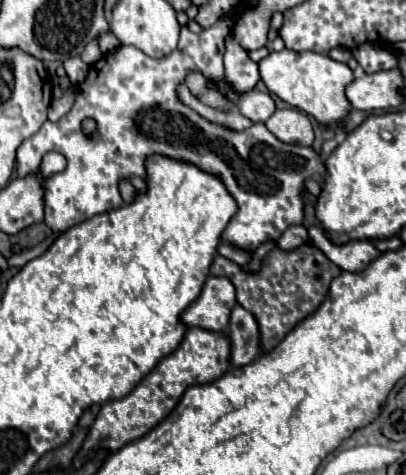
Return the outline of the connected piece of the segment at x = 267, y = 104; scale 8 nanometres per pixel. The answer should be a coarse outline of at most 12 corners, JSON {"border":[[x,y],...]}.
{"border":[[250,92],[238,108],[252,122],[266,122],[276,104],[270,94]]}

